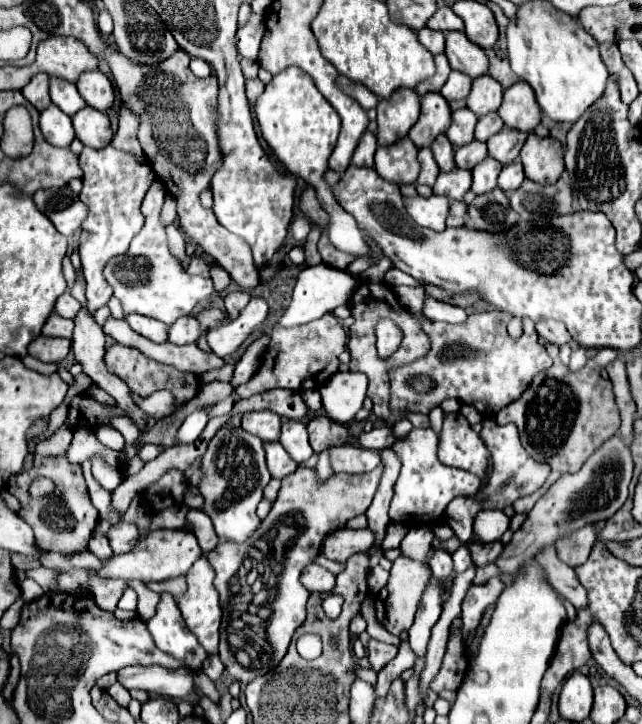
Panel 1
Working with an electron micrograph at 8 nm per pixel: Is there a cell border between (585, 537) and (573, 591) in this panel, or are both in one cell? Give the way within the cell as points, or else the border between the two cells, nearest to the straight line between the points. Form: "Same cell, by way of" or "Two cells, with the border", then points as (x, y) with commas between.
Two cells, with the border (555, 544), (558, 557), (560, 557), (560, 559), (562, 559), (564, 563), (570, 565), (570, 567), (575, 568)

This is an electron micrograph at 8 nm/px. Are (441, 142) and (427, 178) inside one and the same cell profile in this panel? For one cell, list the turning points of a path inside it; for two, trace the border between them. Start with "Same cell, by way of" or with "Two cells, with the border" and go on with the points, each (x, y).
Two cells, with the border (431, 147), (431, 150), (434, 154), (434, 159), (436, 159), (436, 163), (438, 163), (438, 167), (440, 168), (441, 172)

